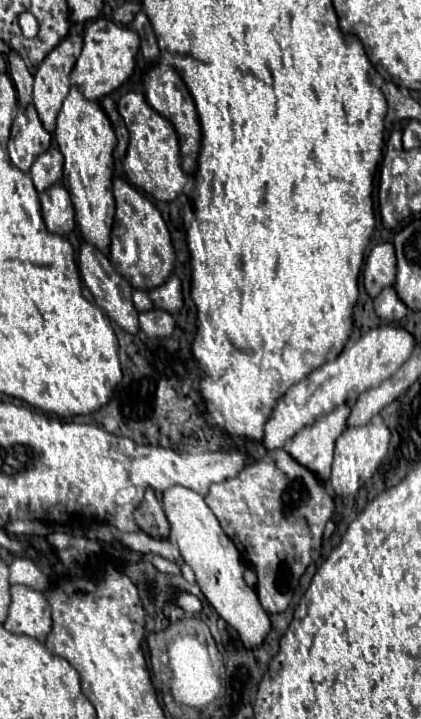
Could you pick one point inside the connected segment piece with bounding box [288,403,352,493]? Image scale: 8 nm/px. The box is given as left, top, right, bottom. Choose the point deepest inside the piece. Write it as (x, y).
(313, 447)

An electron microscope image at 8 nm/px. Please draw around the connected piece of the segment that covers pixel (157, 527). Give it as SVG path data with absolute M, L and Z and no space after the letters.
M148 489L144 495L144 501L138 505L136 513L134 513L134 521L138 523L138 527L152 535L152 537L168 537L170 529L168 529L168 521L164 517L164 509L160 505L160 499L156 497L154 489Z

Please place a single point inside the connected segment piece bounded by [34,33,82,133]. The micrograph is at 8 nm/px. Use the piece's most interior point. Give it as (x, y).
(51, 84)

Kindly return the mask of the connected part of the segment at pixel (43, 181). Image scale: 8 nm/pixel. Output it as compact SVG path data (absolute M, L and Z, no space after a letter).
M54 147L48 149L46 153L42 153L40 157L36 157L32 171L30 171L30 177L32 177L38 193L62 179L62 165L64 165L64 157Z

